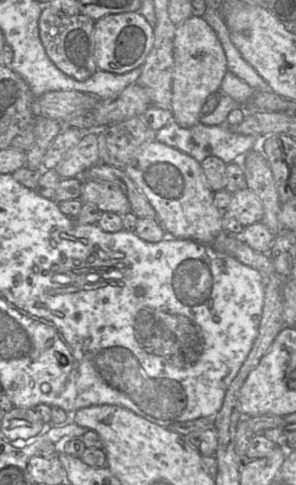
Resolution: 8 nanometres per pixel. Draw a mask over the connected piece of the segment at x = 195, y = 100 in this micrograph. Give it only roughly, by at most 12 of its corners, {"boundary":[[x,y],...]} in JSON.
{"boundary":[[176,25],[172,120],[200,123],[228,71],[215,31]]}

